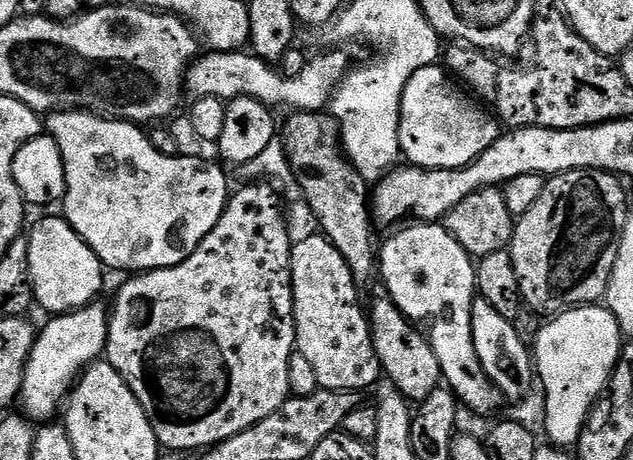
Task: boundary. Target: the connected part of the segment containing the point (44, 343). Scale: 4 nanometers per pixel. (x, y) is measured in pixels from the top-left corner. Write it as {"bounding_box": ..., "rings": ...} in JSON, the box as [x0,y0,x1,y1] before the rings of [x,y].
{"bounding_box":[19,304,110,424],"rings":[[[98,304],[84,306],[82,310],[73,310],[70,314],[59,314],[48,319],[45,327],[40,327],[39,333],[34,337],[31,356],[25,365],[25,379],[21,385],[19,406],[24,417],[37,424],[45,424],[58,417],[63,403],[68,399],[76,381],[82,373],[89,369],[105,353],[107,336],[109,335],[110,311]]]}

